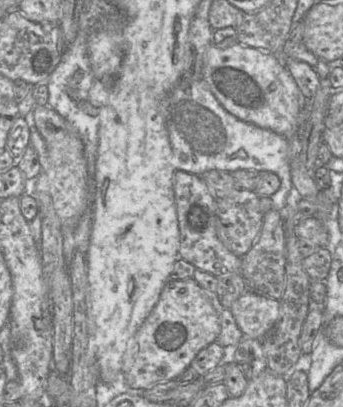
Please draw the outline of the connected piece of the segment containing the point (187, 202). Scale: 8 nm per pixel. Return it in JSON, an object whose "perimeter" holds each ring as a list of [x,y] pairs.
{"perimeter":[[[176,170],[173,176],[176,210],[180,230],[179,257],[215,277],[240,273],[241,258],[229,251],[216,232],[216,199],[201,176]]]}

